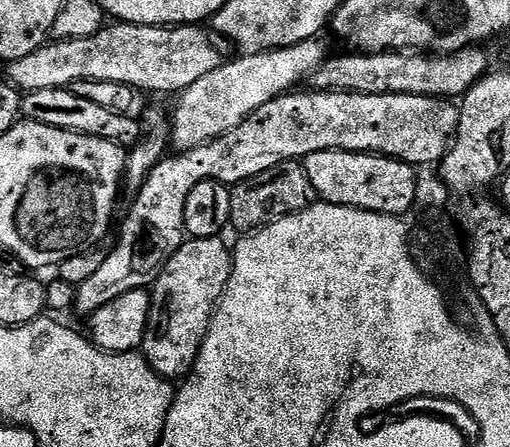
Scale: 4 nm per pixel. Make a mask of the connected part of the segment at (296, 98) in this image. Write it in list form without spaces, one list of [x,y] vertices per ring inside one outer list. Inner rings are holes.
[[[312,89],[296,93],[286,93],[279,96],[278,99],[267,101],[267,105],[263,105],[259,109],[255,109],[255,113],[251,113],[243,122],[235,129],[231,129],[227,133],[223,133],[218,139],[213,139],[209,143],[199,145],[190,151],[182,151],[180,153],[170,154],[168,157],[162,159],[161,163],[157,164],[150,175],[143,184],[142,189],[137,195],[132,196],[131,203],[133,208],[125,217],[125,224],[121,227],[121,236],[117,239],[117,244],[113,247],[113,252],[109,251],[105,256],[105,260],[99,266],[94,274],[87,281],[76,286],[77,289],[77,306],[75,308],[76,314],[81,314],[82,317],[88,317],[95,314],[99,309],[103,309],[103,305],[108,305],[110,301],[115,301],[115,297],[123,297],[123,293],[131,293],[132,291],[144,291],[152,288],[156,279],[161,273],[161,268],[167,265],[168,259],[181,247],[187,239],[185,233],[185,218],[183,217],[183,209],[187,205],[187,193],[191,193],[191,189],[195,189],[195,185],[199,185],[199,181],[207,181],[208,179],[216,179],[218,183],[228,184],[230,181],[240,181],[243,179],[250,179],[259,173],[267,173],[267,169],[275,169],[275,165],[280,163],[288,163],[290,161],[304,161],[311,153],[319,153],[327,149],[335,149],[336,151],[359,151],[367,152],[369,154],[377,154],[383,156],[391,156],[397,160],[403,160],[404,163],[411,164],[416,167],[423,167],[423,165],[437,165],[444,159],[446,153],[452,146],[453,140],[457,136],[458,129],[458,115],[460,108],[452,101],[445,100],[440,96],[417,95],[417,94],[363,94],[355,93],[354,91],[315,91]]]

